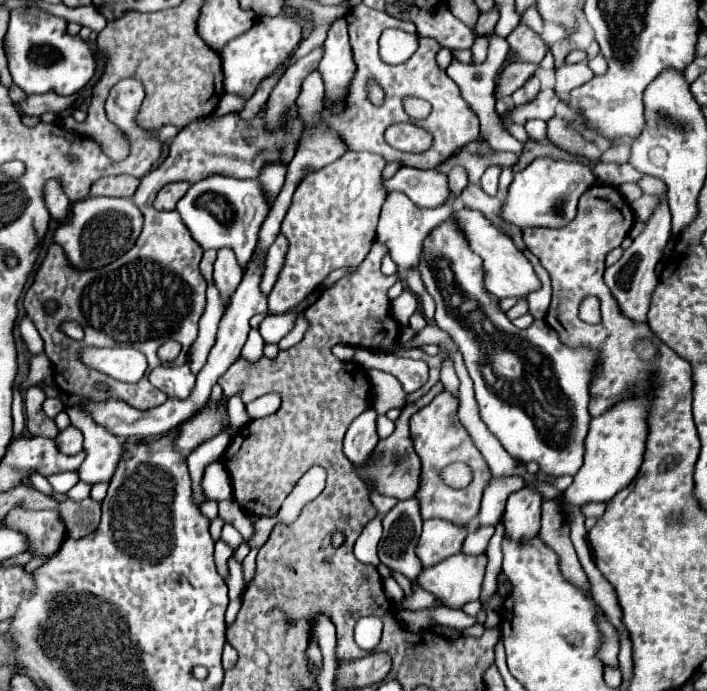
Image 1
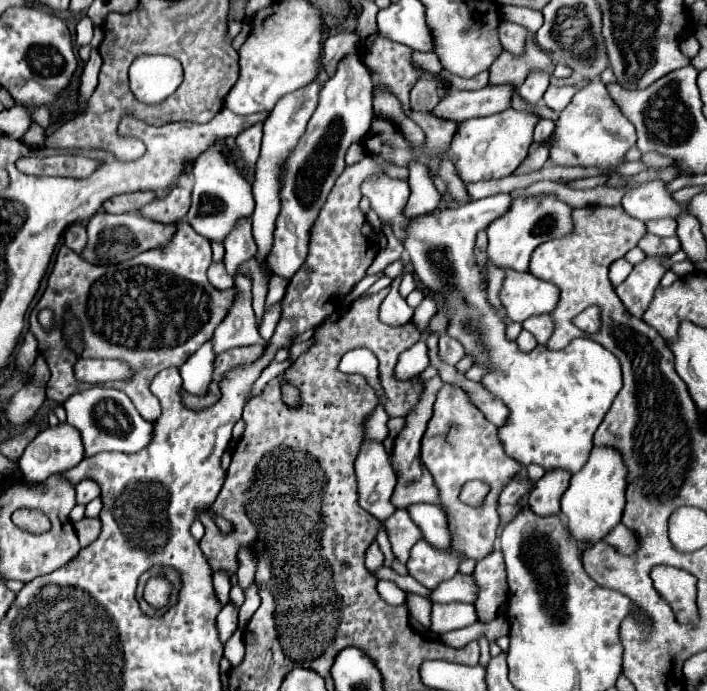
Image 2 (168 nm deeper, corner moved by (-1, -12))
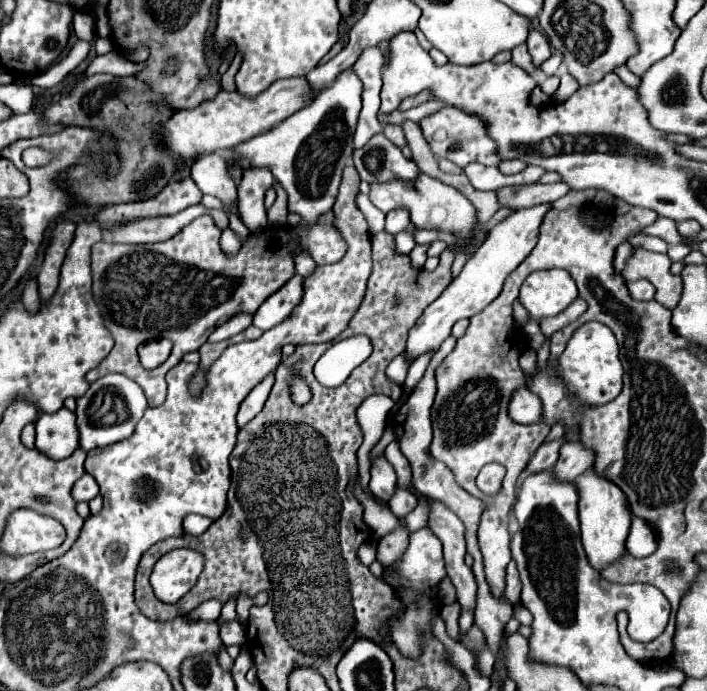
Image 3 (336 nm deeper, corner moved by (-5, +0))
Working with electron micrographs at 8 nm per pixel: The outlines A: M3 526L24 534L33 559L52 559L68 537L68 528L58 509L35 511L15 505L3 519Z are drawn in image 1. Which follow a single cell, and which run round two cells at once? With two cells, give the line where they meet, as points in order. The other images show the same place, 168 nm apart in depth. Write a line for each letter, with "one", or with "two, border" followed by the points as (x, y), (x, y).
A: one

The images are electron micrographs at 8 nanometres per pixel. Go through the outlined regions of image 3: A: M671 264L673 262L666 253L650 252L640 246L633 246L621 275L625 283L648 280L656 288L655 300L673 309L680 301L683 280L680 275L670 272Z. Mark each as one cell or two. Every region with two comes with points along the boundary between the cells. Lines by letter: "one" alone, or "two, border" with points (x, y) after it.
A: one

